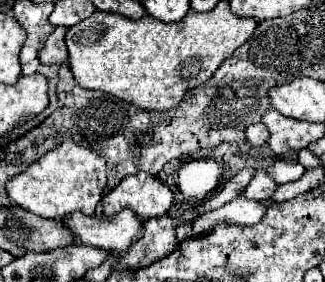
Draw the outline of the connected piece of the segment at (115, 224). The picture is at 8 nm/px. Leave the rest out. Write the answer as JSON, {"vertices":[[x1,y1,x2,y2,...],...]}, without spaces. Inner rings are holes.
{"vertices":[[123,210,123,212,119,212,111,218,107,218,107,216,101,216,101,218,99,216,85,216,85,214,75,212,75,214,69,214,67,218,63,218,61,224,65,228,69,228,69,232,73,236,79,236,79,240,83,244,97,246,97,248,109,248,117,254,125,252,139,238,139,234,143,232,143,220,139,220,131,210]]}

